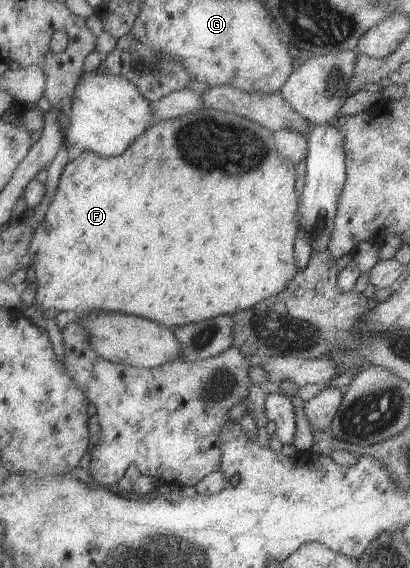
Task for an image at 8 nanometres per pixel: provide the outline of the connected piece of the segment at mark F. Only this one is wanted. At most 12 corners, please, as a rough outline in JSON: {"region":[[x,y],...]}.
{"region":[[202,108],[79,151],[31,305],[166,328],[297,273],[272,131]]}

